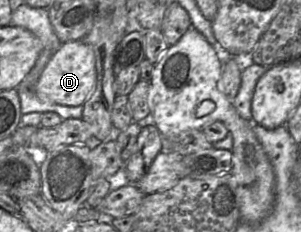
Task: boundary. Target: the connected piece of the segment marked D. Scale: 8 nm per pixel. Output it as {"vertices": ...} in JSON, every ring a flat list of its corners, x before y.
{"vertices":[[84,40,61,44,49,60,35,86,37,97,46,102,76,107,83,105,96,86,95,55]]}

